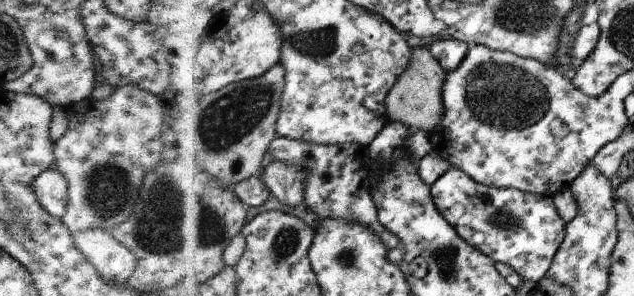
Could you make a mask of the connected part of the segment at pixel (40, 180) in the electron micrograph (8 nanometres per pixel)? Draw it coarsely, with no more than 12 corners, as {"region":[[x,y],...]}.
{"region":[[56,167],[35,178],[32,188],[47,213],[65,215],[68,181]]}

